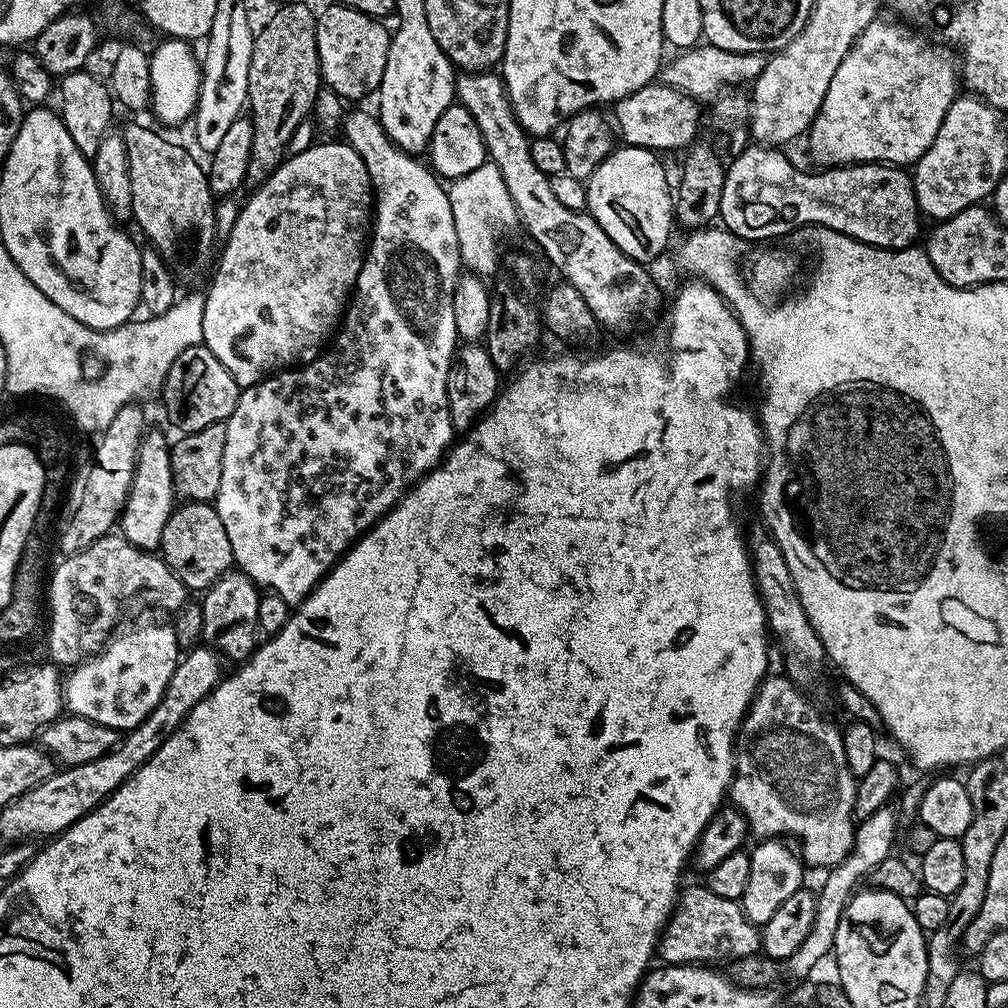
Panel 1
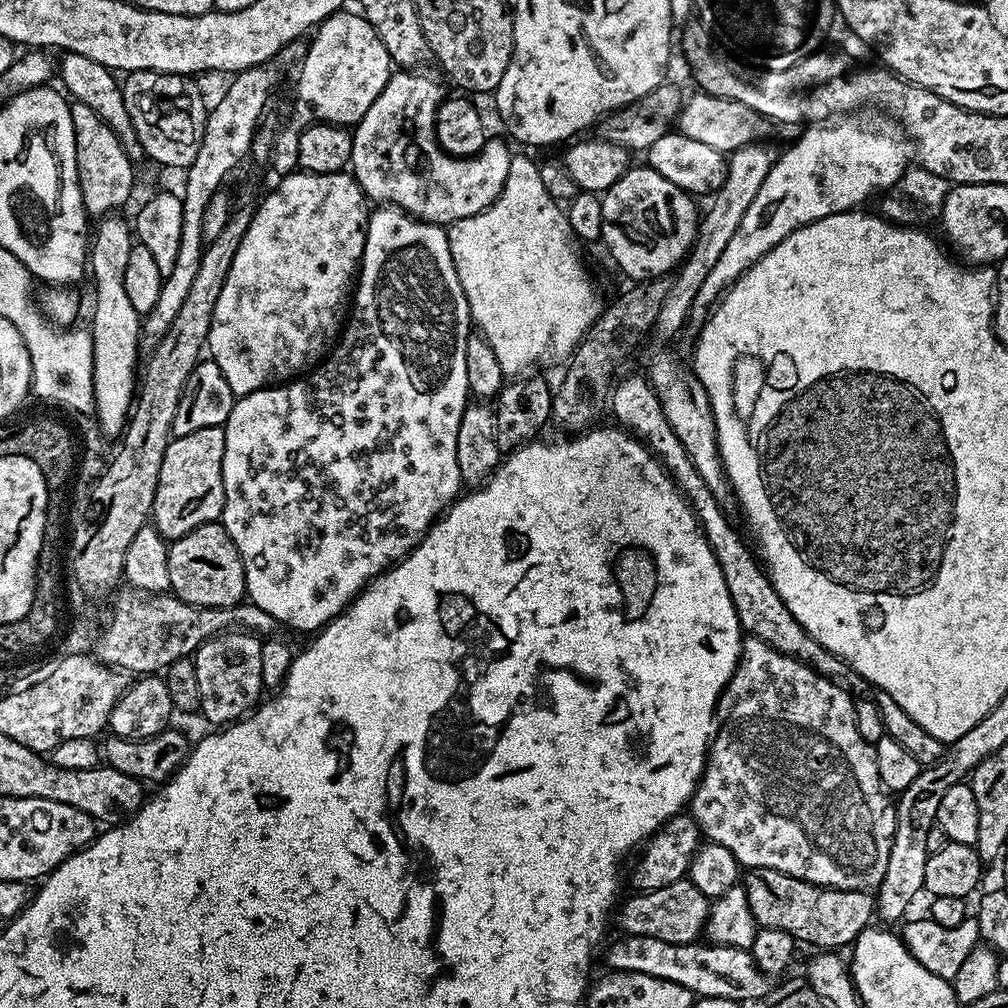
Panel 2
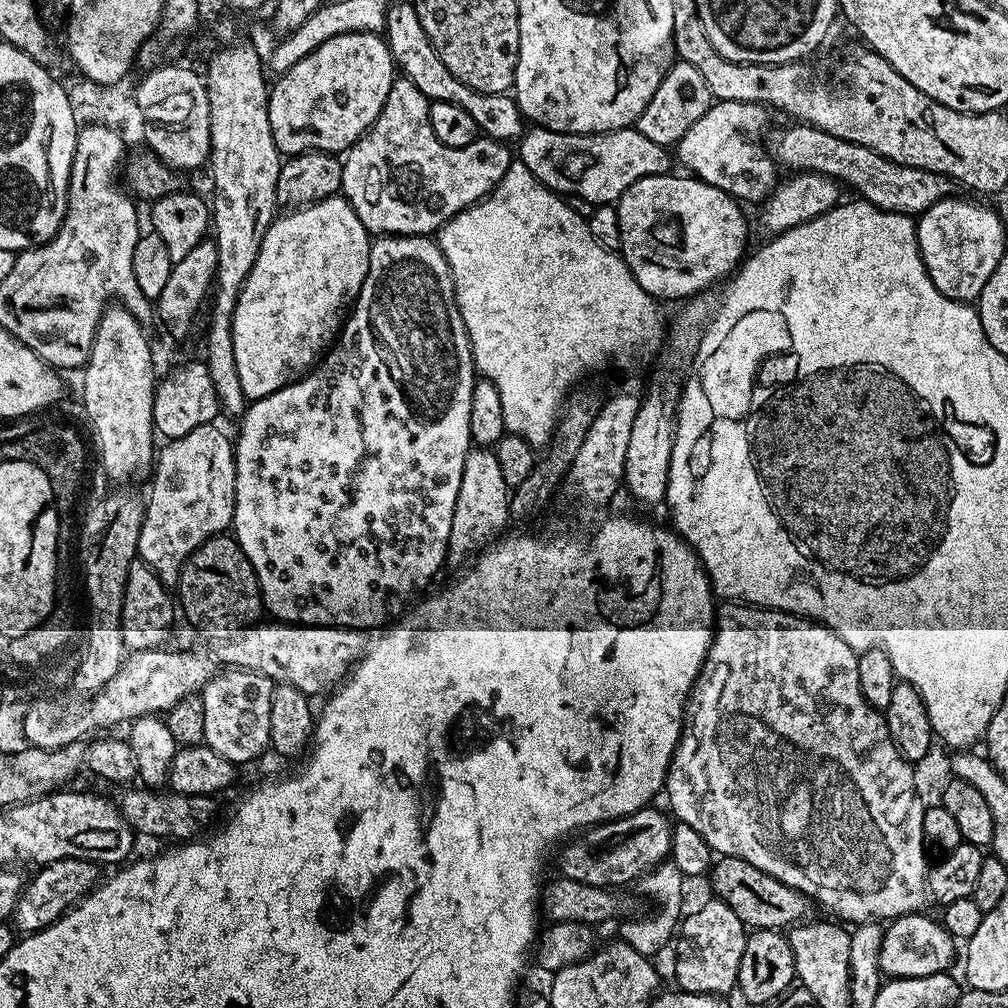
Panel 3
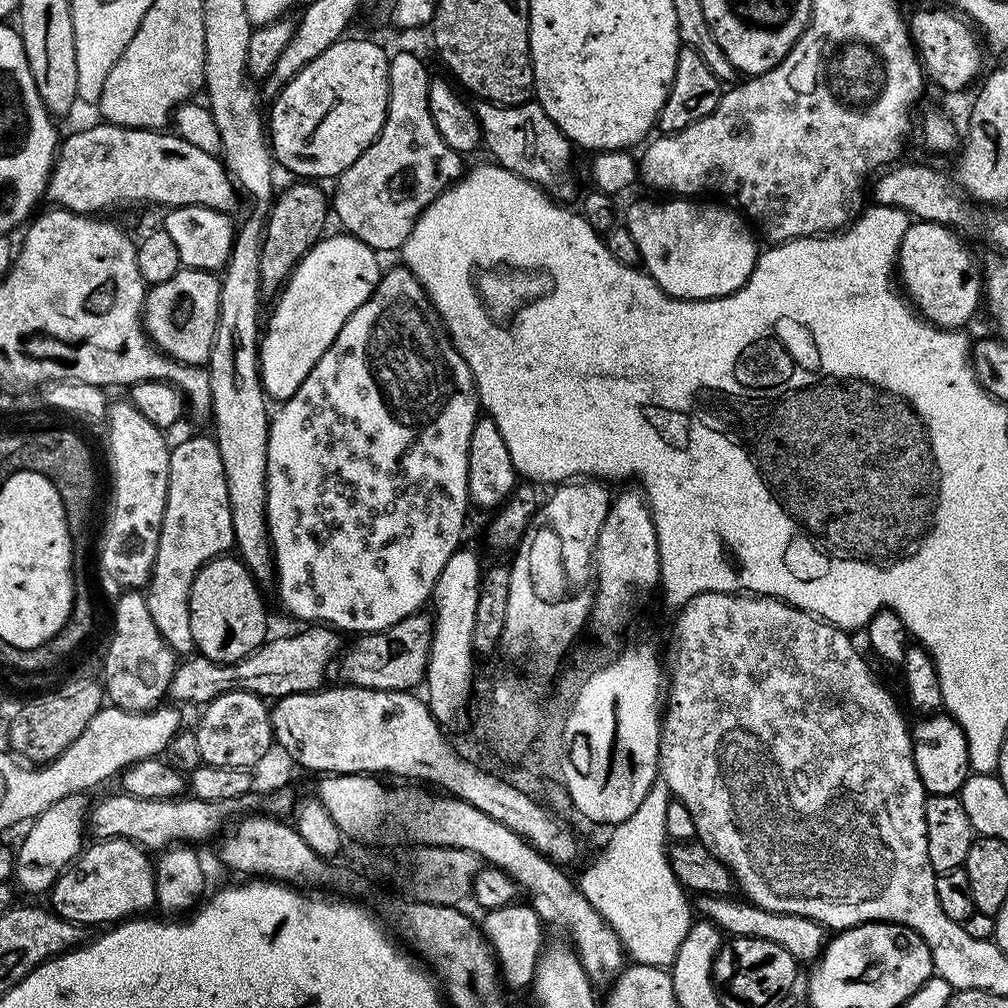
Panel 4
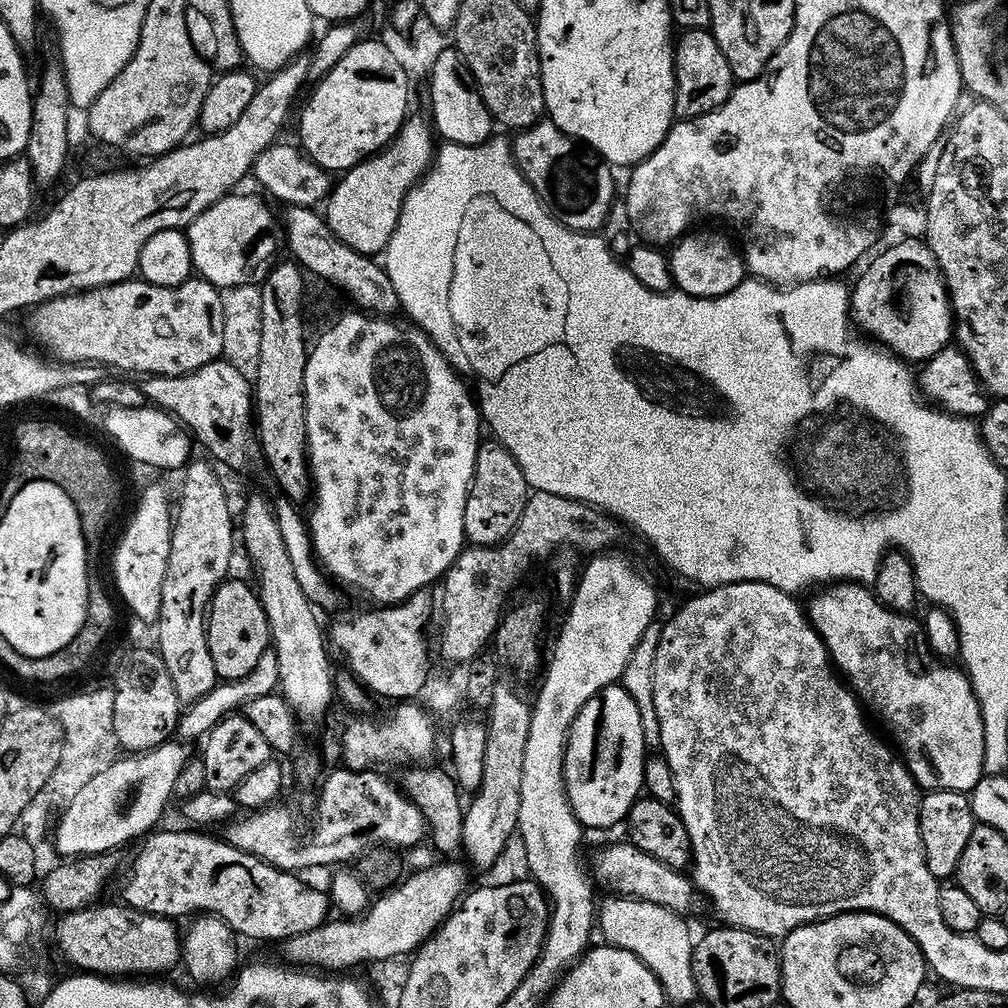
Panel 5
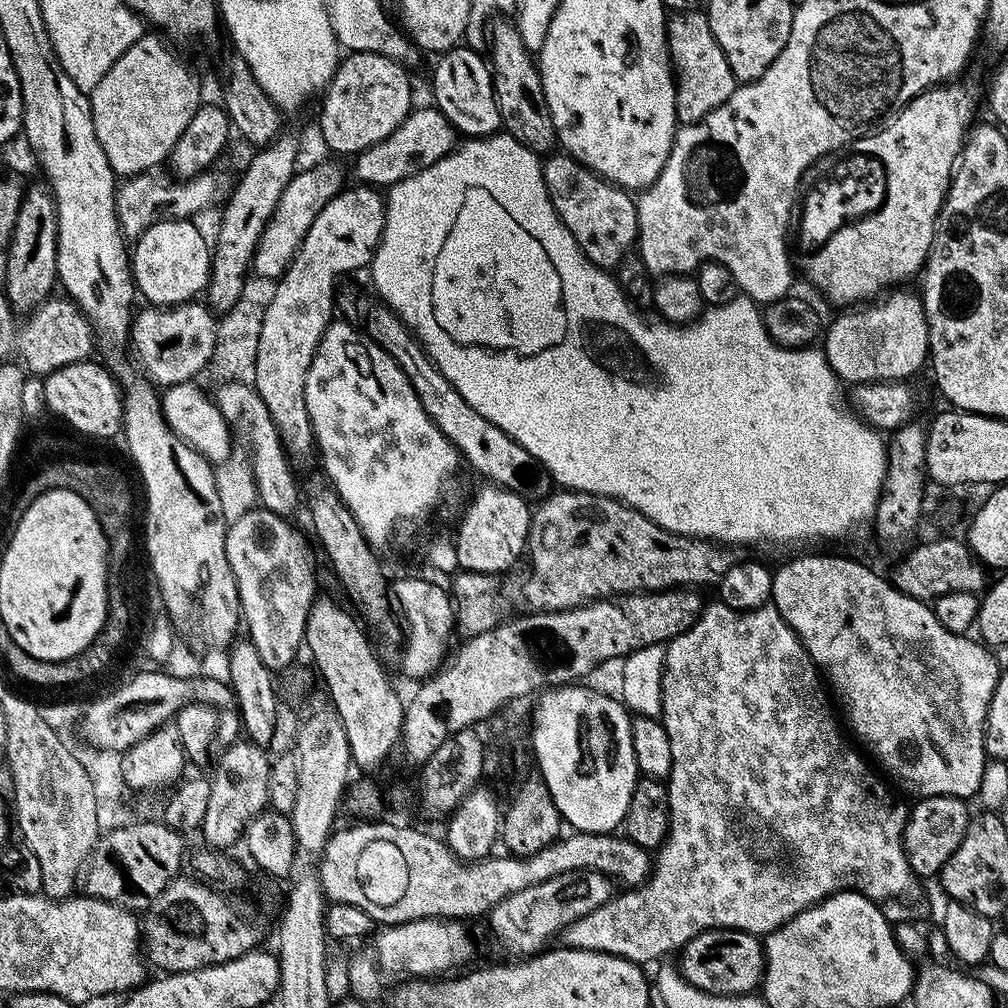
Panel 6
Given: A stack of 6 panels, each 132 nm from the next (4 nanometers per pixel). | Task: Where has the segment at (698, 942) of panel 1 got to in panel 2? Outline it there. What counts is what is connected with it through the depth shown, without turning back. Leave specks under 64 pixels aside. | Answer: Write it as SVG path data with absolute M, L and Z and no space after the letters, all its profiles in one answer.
M687 878L678 882L670 882L670 886L662 886L649 892L637 891L620 908L620 928L629 936L645 935L646 938L660 938L663 942L694 943L701 939L708 921L710 909L709 897L698 890Z

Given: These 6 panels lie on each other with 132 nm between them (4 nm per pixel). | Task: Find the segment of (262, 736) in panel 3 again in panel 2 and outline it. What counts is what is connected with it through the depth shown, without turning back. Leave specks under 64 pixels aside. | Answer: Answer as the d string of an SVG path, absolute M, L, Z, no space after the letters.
M229 630L221 635L215 636L213 640L206 641L198 651L194 654L194 661L197 668L197 678L198 678L198 694L200 695L200 706L199 711L204 712L204 716L209 720L210 723L216 724L212 726L227 726L230 724L235 724L237 720L243 720L249 712L253 711L261 703L262 695L265 691L264 683L262 682L262 640L261 637L243 630Z

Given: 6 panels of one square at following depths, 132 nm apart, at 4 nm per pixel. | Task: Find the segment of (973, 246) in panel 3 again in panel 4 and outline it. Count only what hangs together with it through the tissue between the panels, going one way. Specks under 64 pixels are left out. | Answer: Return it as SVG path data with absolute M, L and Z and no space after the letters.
M916 220L909 223L906 234L900 243L900 253L896 256L898 269L898 284L903 295L910 301L913 309L930 324L945 330L960 330L964 323L976 312L976 307L982 304L982 276L978 271L978 260L968 253L968 248L956 236L947 224L935 224L929 220Z

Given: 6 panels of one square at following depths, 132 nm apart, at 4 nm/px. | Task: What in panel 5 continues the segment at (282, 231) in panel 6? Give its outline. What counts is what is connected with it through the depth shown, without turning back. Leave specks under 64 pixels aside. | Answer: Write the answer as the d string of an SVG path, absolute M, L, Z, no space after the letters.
M229 194L223 196L218 202L214 202L209 208L202 214L198 214L198 218L194 218L194 222L189 224L186 229L186 235L188 238L188 245L190 246L190 254L192 255L193 269L208 283L216 285L217 289L223 290L225 288L234 288L240 285L255 285L257 282L262 282L268 277L268 273L272 271L274 264L273 261L268 261L272 255L276 252L276 224L278 228L278 220L272 217L272 212L259 200L256 196L236 196L237 194Z

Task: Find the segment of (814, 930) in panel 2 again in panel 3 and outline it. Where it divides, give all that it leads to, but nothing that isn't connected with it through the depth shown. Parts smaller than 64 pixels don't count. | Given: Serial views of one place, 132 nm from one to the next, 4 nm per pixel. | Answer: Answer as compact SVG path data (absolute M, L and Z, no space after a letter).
M720 856L710 869L713 897L719 898L752 930L787 930L803 921L810 907L808 897L750 866L743 858Z

